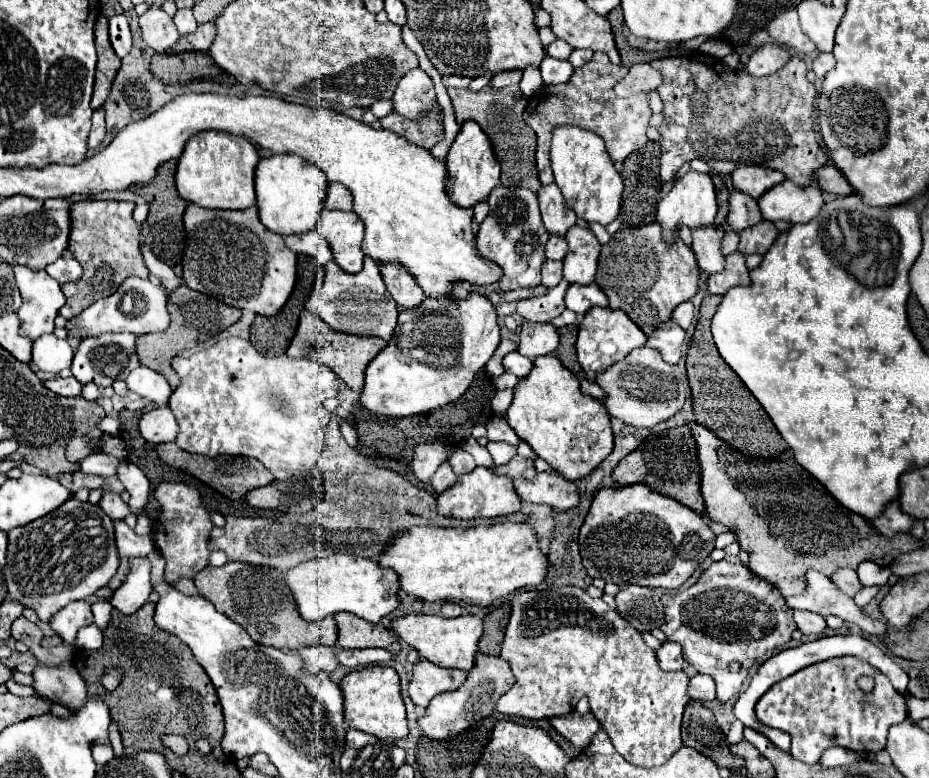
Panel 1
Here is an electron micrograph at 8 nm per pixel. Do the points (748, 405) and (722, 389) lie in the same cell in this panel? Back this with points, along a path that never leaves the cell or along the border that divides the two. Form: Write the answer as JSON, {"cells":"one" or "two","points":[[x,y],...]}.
{"cells":"one","points":[[735,397]]}

